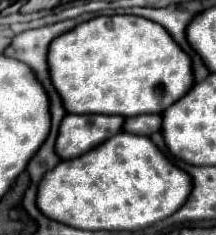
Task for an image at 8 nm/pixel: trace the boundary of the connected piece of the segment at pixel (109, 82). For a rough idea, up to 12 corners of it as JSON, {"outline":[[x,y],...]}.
{"outline":[[97,16],[51,42],[71,114],[161,114],[193,86],[163,26]]}

